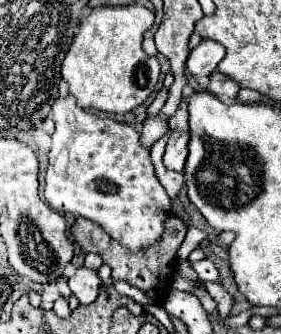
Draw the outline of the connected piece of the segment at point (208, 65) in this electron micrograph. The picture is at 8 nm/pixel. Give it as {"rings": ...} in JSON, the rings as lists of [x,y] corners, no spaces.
{"rings":[[[202,39],[200,45],[190,51],[186,71],[194,77],[206,77],[216,71],[220,59],[224,59],[224,45],[210,39]]]}

